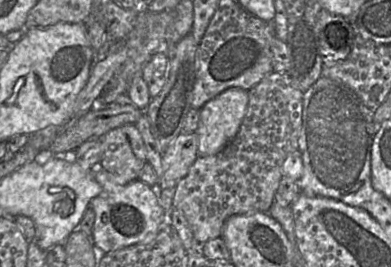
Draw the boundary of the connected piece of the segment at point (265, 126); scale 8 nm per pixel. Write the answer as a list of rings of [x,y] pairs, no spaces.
[[[268,74],[248,90],[247,111],[236,136],[218,154],[198,156],[187,175],[178,182],[173,196],[173,208],[184,214],[196,241],[204,244],[210,239],[221,237],[224,222],[232,215],[269,211],[284,177],[283,164],[291,152],[299,149],[303,99],[304,92],[296,86],[296,79],[291,74]]]

